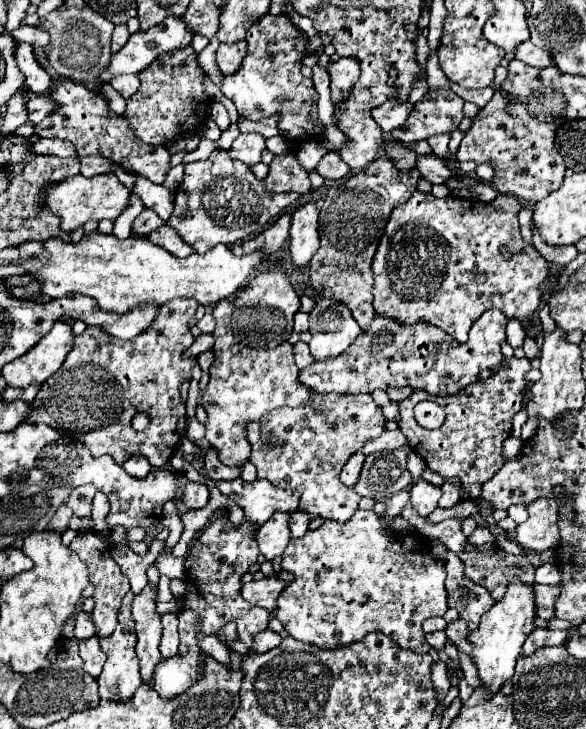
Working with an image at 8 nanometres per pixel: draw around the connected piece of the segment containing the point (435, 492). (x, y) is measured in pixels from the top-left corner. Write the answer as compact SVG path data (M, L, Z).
M418 479L410 489L410 503L414 505L418 515L426 517L438 507L440 493L442 493L440 487L436 487L436 485L432 485L432 483L424 481L424 479Z

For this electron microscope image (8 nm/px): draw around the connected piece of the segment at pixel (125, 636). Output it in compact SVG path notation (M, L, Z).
M132 591L124 595L122 607L118 611L118 625L116 625L114 633L110 637L98 637L102 651L108 655L108 661L106 661L102 673L96 681L98 681L100 697L108 699L108 701L126 701L142 685L140 665L138 665L138 657L136 657L136 651L134 651L136 649L136 631L134 631L134 621L132 621L132 613L130 613L132 597L134 597Z

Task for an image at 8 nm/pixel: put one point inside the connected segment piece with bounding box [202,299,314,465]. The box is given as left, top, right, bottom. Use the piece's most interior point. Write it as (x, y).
(245, 383)

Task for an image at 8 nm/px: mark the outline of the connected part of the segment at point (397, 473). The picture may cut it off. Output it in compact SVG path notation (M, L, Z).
M398 449L392 453L372 453L366 457L354 491L360 497L372 497L374 501L386 501L398 491L412 485L412 477L406 471L406 457L410 449Z

